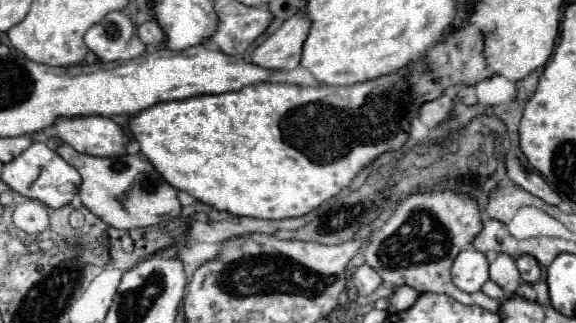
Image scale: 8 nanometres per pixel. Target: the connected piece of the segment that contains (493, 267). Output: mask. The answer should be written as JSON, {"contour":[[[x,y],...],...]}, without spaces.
{"contour":[[[498,254],[490,264],[490,280],[494,280],[506,292],[506,296],[516,294],[522,282],[516,268],[516,260],[506,254]]]}

